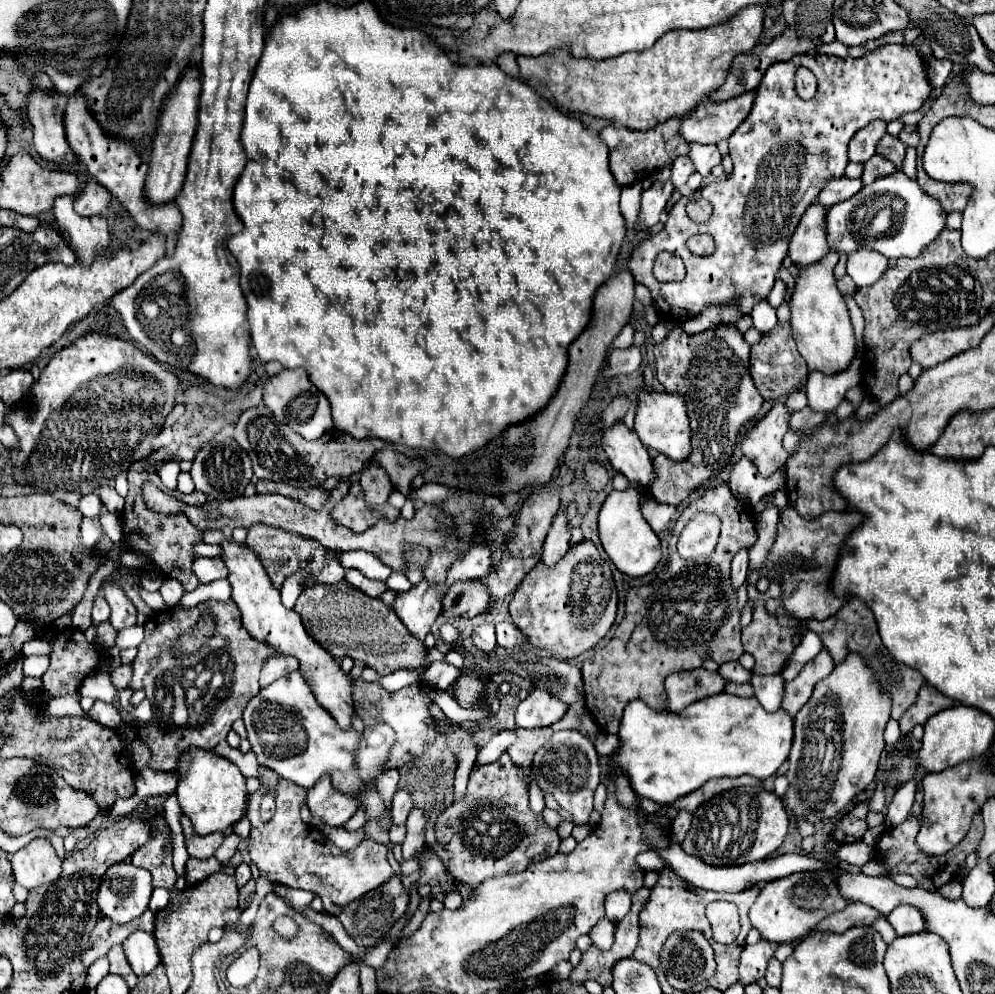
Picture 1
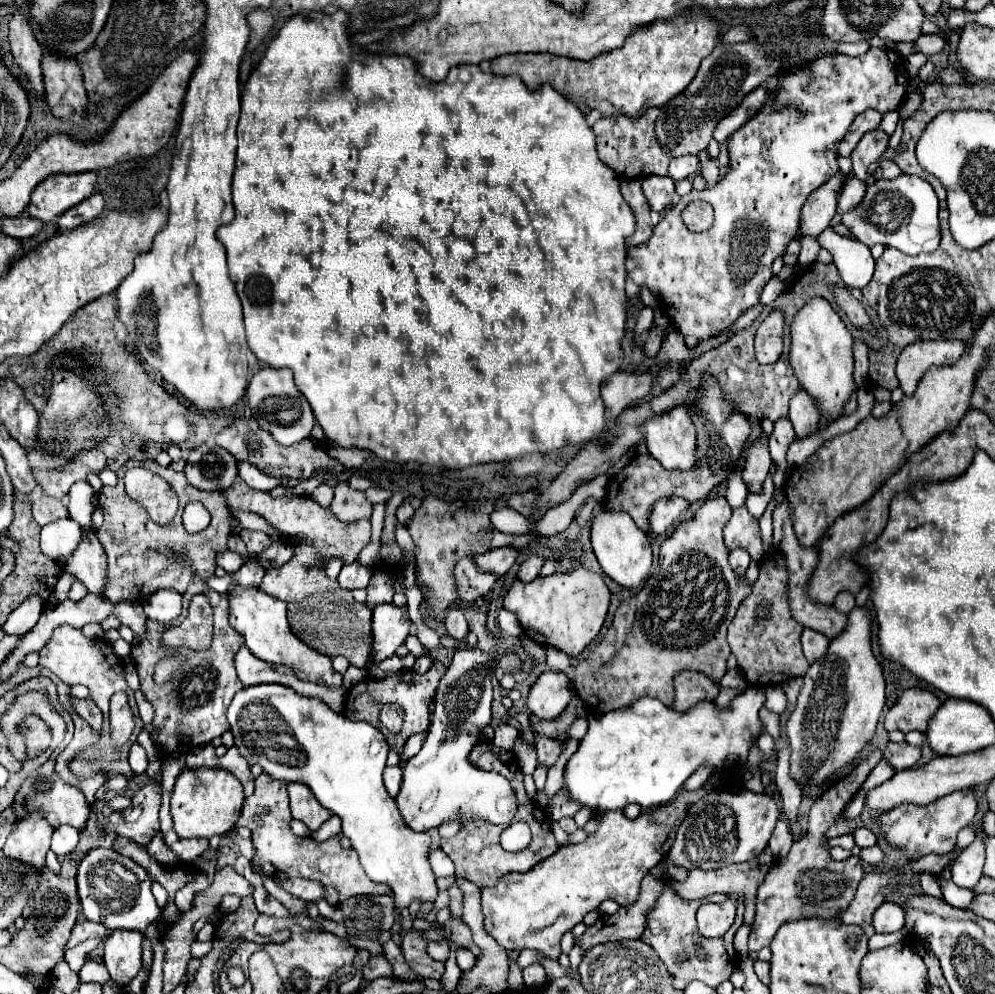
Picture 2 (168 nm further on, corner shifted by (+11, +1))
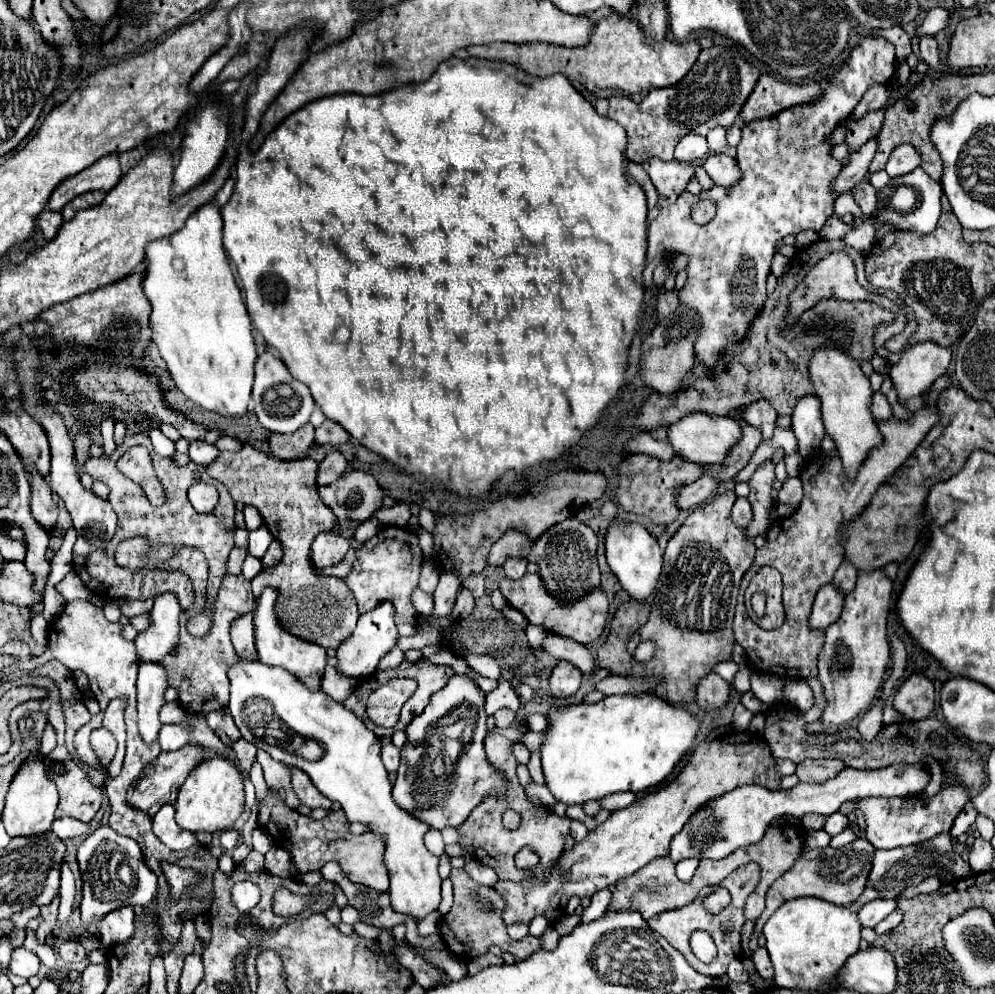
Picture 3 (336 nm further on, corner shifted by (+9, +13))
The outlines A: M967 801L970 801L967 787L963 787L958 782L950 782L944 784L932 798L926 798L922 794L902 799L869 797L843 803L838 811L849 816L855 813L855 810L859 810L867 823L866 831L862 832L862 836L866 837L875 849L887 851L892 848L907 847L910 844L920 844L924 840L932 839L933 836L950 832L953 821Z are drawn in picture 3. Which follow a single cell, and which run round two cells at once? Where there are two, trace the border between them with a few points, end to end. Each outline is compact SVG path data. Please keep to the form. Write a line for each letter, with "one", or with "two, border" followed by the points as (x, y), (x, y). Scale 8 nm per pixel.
A: one

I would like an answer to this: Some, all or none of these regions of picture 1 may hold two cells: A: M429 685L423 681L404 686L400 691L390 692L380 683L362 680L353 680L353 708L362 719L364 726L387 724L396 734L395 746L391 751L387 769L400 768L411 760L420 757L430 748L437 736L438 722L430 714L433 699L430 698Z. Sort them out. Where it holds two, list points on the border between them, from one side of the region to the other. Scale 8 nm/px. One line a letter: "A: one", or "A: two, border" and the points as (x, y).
A: one

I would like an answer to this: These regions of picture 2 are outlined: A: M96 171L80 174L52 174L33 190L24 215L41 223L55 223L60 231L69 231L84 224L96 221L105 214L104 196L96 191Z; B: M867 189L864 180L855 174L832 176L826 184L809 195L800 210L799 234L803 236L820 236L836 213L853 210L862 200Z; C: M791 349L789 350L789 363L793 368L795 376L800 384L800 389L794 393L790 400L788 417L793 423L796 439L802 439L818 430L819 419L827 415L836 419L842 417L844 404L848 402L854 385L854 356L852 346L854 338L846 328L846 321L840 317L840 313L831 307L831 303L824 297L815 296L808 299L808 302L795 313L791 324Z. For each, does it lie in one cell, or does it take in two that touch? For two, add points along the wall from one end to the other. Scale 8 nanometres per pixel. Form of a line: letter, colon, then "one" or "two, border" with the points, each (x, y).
A: two, border (96, 191), (68, 207), (54, 222)
B: two, border (846, 176), (836, 191), (836, 212)
C: two, border (800, 388), (802, 387), (816, 400), (822, 414)

